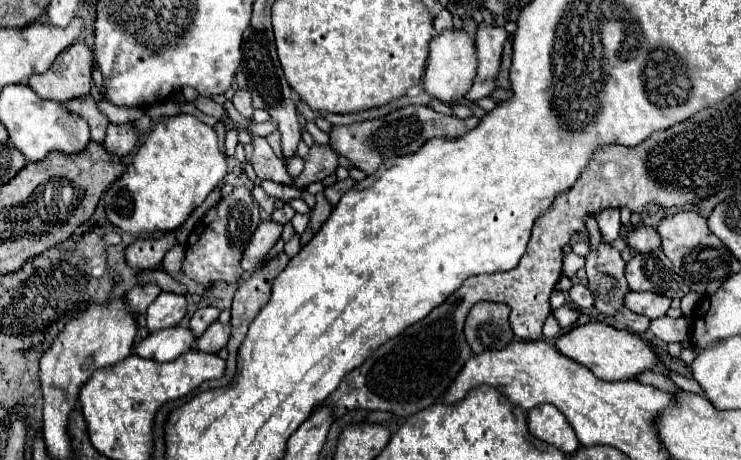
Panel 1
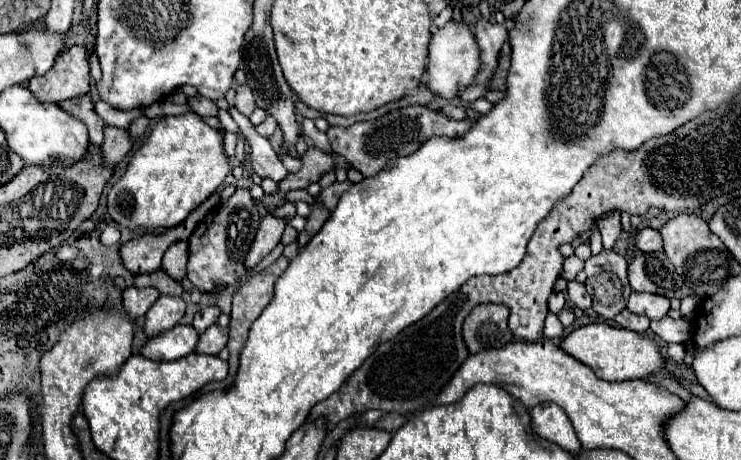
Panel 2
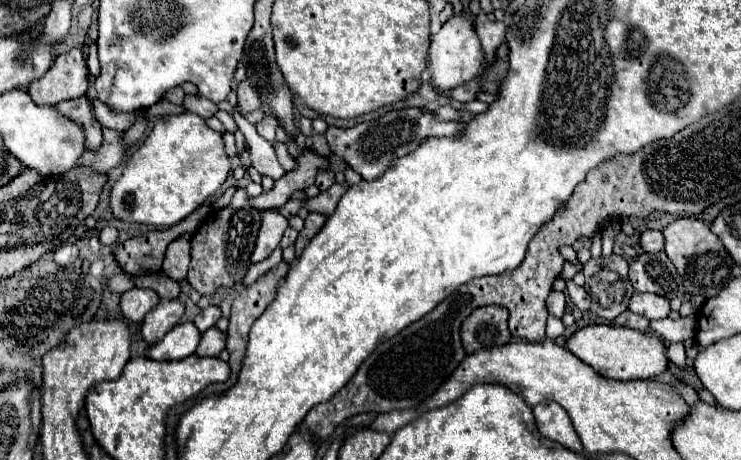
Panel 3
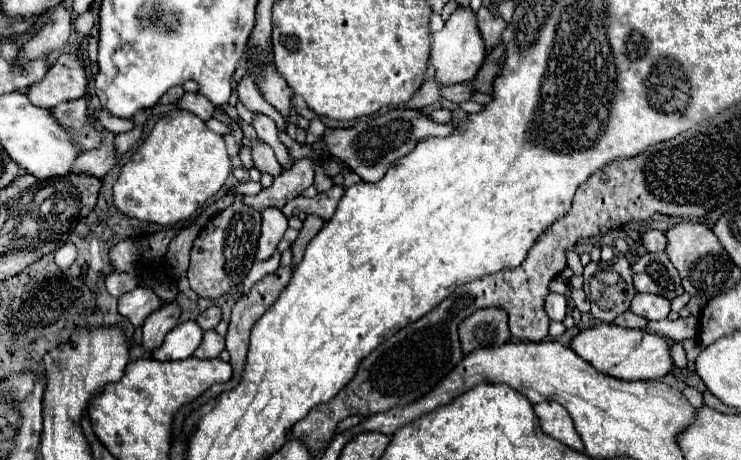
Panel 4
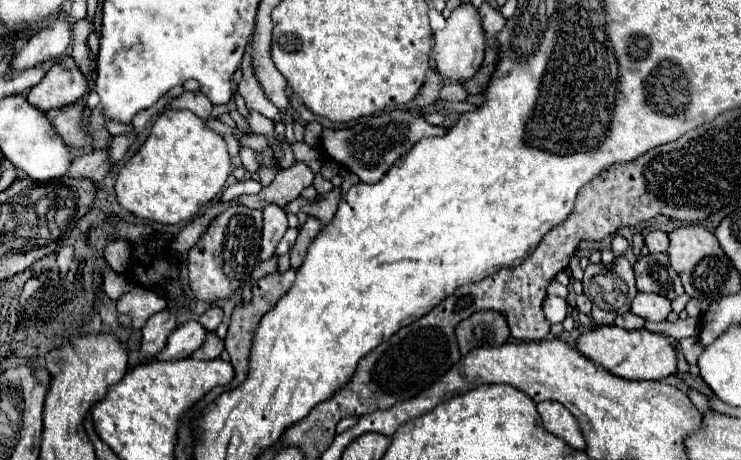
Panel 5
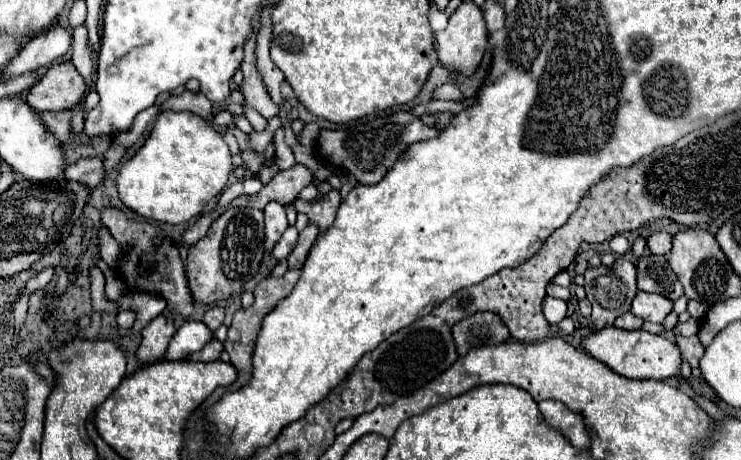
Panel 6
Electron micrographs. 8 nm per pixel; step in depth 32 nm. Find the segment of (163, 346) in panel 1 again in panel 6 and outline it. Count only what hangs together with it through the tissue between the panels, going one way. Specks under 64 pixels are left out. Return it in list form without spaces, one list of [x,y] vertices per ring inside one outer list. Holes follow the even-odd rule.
[[[188,320],[188,322],[184,322],[184,326],[174,334],[172,344],[168,346],[166,360],[184,360],[184,358],[190,356],[192,352],[202,350],[212,338],[214,338],[214,332],[210,332],[210,328],[204,326],[204,322]]]

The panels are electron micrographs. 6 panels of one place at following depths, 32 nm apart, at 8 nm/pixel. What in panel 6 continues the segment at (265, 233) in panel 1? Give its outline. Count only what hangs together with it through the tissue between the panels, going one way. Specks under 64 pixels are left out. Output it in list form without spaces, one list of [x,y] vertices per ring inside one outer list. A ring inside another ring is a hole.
[[[276,200],[266,204],[264,214],[266,214],[266,252],[270,252],[272,246],[278,242],[278,238],[282,236],[282,232],[286,230],[288,220],[286,220],[284,206],[280,206],[280,202]]]

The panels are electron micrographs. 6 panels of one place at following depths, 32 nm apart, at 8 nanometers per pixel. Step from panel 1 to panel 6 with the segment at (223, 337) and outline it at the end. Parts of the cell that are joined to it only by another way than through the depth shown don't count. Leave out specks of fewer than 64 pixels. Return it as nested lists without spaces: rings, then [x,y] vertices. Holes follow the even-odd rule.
[[[212,340],[208,346],[204,346],[204,350],[188,356],[188,360],[192,360],[192,362],[214,362],[220,358],[222,350],[224,350],[224,346],[218,340]]]

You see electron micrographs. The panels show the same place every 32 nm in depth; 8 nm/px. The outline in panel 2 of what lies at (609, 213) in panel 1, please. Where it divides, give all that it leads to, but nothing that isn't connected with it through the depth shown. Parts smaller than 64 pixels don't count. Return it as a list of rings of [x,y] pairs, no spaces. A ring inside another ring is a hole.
[[[608,214],[600,220],[598,230],[602,234],[602,242],[604,242],[604,252],[612,252],[616,238],[620,236],[622,228],[620,228],[620,214]]]

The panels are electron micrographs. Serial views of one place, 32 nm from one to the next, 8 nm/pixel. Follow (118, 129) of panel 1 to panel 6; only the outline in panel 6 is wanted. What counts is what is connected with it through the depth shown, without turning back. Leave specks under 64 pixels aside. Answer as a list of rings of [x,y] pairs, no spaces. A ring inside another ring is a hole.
[[[82,158],[64,170],[64,180],[78,182],[92,190],[102,184],[102,176],[104,176],[102,158]]]

